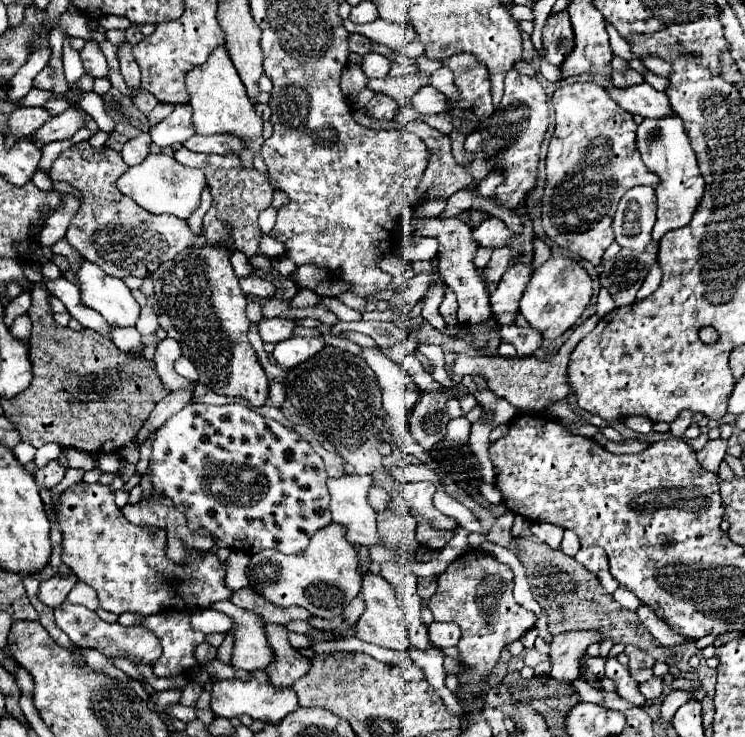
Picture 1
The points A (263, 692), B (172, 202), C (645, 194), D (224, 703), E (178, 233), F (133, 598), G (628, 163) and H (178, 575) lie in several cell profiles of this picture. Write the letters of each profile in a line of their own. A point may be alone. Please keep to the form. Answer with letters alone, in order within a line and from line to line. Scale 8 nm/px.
A D
B
C
E
F H
G

